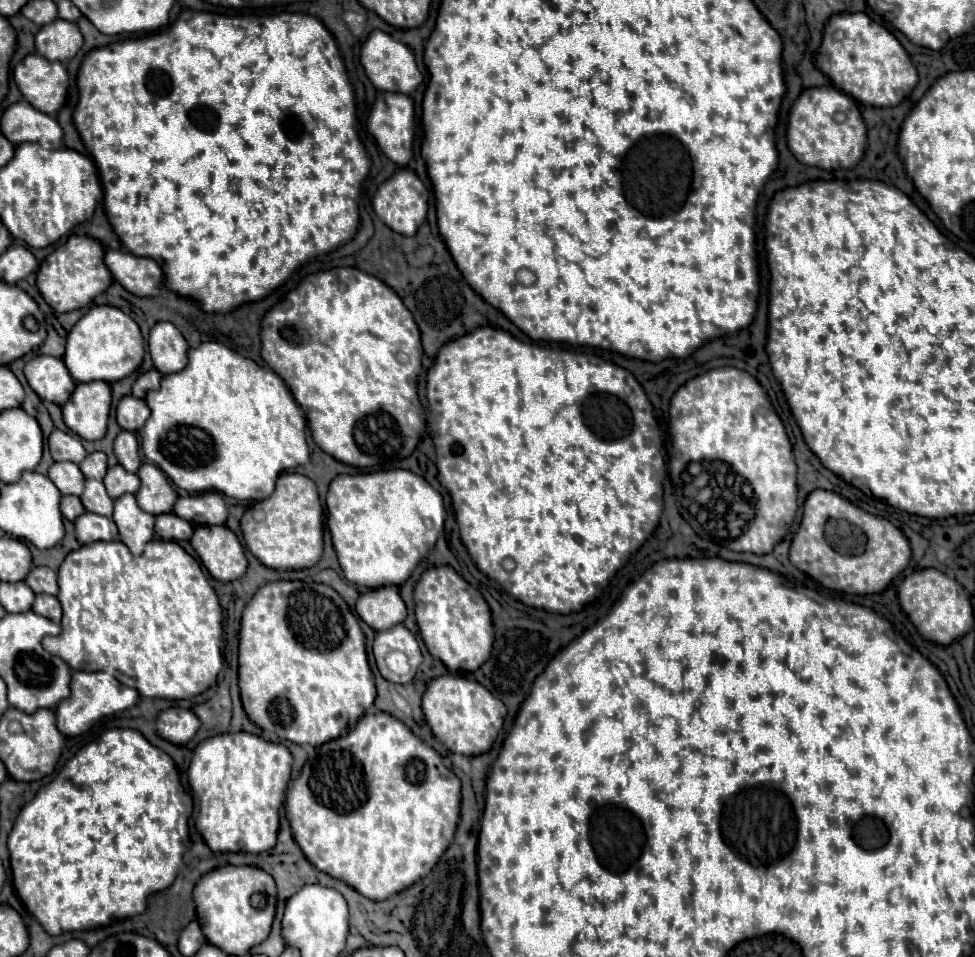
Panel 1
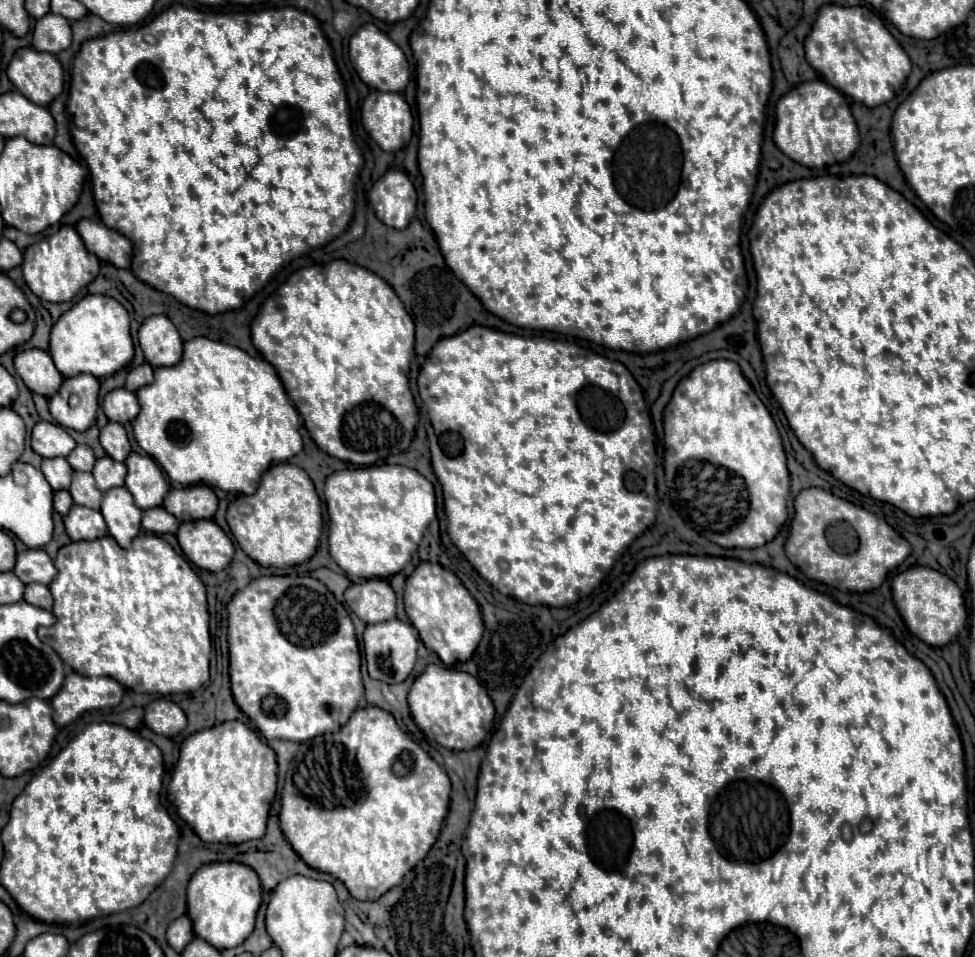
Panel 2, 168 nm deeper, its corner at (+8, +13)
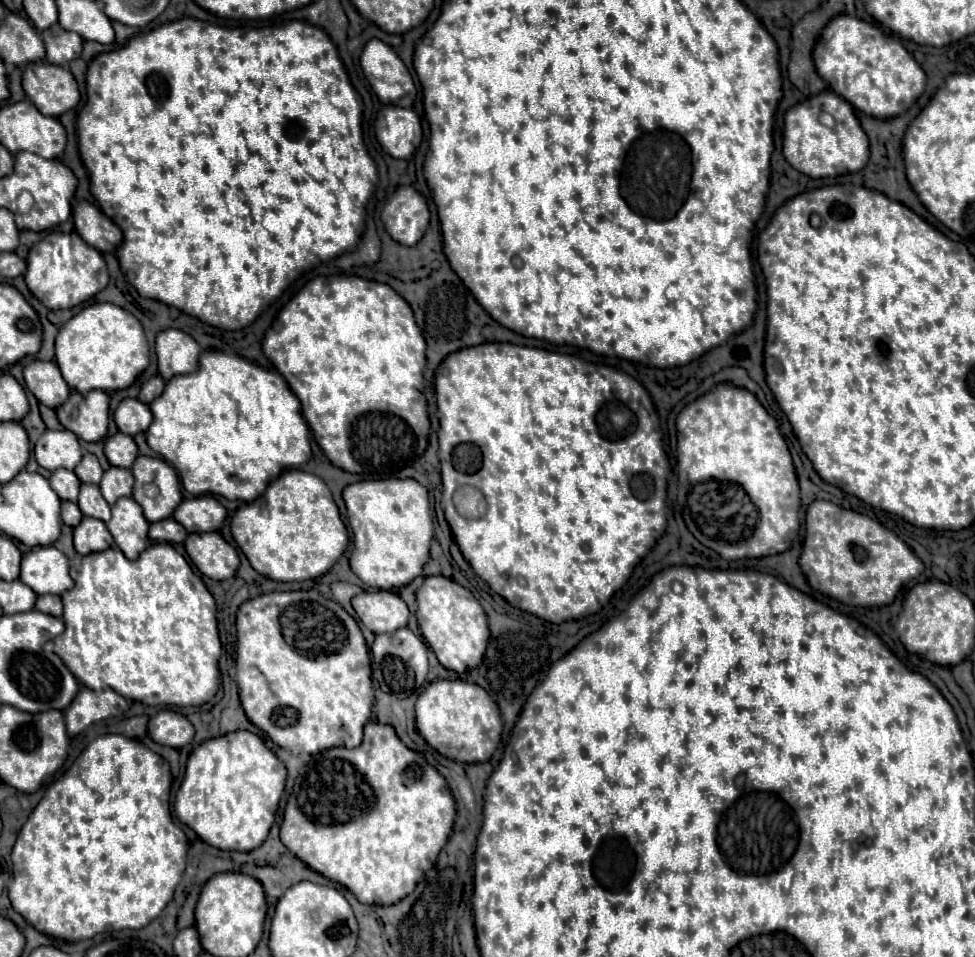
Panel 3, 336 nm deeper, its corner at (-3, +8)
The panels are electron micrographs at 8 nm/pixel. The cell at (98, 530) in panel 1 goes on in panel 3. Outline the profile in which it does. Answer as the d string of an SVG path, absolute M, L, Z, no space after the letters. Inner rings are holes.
M84 516L82 522L74 528L74 548L78 554L100 552L112 546L114 538L102 520Z

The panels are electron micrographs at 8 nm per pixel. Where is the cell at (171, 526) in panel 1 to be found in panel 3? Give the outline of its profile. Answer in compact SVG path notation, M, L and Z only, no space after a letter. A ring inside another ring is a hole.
M166 518L166 520L150 524L148 536L150 536L150 540L156 540L156 542L176 542L176 544L182 544L186 540L188 532L186 532L186 528L182 524L176 524L176 520Z

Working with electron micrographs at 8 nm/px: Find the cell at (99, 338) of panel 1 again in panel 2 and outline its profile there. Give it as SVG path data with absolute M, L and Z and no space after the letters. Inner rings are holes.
M85 295L69 311L65 311L51 329L49 355L63 377L89 373L93 377L109 377L133 359L133 341L129 333L127 309L105 295Z

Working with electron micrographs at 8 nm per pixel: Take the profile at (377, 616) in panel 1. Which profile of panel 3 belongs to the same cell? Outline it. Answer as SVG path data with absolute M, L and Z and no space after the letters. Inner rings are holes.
M390 590L362 592L352 598L352 608L358 618L374 634L394 632L408 624L408 606L406 602Z

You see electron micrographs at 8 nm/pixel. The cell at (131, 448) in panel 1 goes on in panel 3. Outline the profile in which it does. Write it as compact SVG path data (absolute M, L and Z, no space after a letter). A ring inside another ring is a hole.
M118 432L106 440L104 454L112 466L130 468L134 464L134 460L138 458L138 446L132 436Z

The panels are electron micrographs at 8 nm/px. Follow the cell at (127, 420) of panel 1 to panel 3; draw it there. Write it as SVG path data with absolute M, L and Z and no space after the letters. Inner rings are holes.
M126 398L114 410L114 420L116 420L120 432L134 436L138 432L146 432L148 424L152 422L152 412L144 402L140 402L136 398Z

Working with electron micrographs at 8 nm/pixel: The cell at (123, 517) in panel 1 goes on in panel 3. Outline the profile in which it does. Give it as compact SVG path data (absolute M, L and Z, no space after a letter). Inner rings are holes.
M120 498L112 506L108 530L128 560L136 560L136 556L148 546L148 526L150 524L134 498Z

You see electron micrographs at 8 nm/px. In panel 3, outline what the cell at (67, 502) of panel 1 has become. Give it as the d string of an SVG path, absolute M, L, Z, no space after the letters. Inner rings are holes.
M64 500L64 502L62 502L62 522L64 522L66 526L72 526L72 528L74 528L80 520L82 520L82 512L80 512L78 504Z

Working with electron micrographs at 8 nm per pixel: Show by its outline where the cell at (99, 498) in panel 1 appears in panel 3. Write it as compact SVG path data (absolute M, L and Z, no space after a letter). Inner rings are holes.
M96 484L80 486L78 504L80 504L80 510L84 512L84 516L92 516L92 518L98 518L104 522L110 520L110 504L104 500L104 496Z

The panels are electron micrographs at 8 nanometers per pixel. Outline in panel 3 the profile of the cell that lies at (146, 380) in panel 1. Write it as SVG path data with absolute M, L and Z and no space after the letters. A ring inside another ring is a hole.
M152 376L148 382L142 384L138 400L144 404L150 404L156 396L160 396L160 392L164 392L164 386L166 386L166 382L162 376Z

